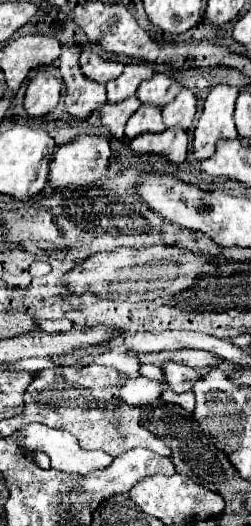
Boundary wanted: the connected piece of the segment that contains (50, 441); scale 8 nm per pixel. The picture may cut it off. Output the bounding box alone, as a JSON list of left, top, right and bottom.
[16,424,114,474]

